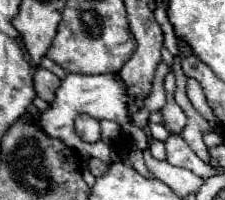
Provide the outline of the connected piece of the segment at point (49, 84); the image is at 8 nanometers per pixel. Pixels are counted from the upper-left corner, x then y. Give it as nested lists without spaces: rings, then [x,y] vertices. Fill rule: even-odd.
[[[37,68],[37,70],[33,72],[33,88],[35,88],[35,92],[37,92],[37,96],[39,96],[41,100],[45,100],[45,102],[53,100],[55,90],[57,90],[59,86],[61,86],[61,80],[59,80],[53,72],[49,72],[49,70],[45,70],[45,68]]]

